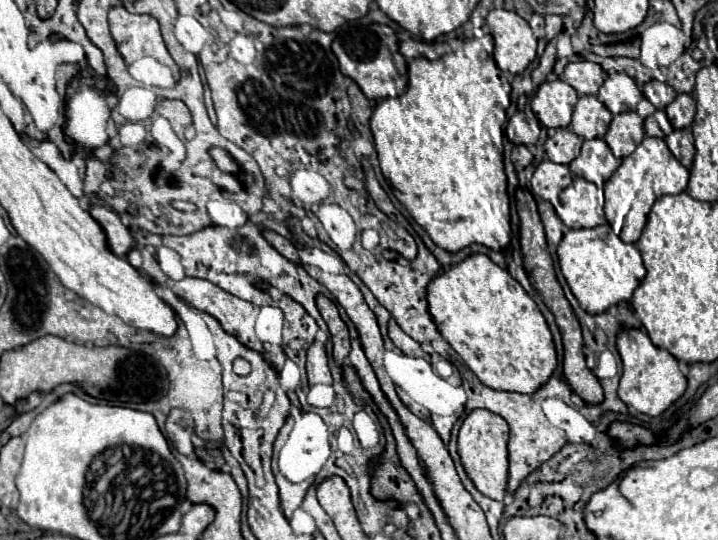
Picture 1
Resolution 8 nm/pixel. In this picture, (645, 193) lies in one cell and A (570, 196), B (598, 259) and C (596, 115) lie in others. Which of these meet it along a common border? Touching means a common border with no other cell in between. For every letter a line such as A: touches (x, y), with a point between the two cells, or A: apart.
A: touches (604, 206)
B: touches (619, 236)
C: apart

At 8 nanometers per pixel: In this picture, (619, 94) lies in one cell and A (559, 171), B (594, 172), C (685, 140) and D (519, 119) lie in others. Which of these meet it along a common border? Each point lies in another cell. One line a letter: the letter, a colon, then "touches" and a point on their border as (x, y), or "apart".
A: apart
B: apart
C: apart
D: apart

